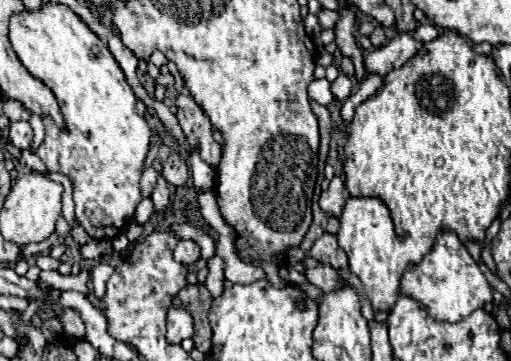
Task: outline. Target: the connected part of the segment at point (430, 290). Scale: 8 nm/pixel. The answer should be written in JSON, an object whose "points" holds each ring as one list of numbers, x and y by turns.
{"points":[[450,231,440,233,432,251,404,273,400,289,404,295,420,301,428,313,440,321,462,321,468,313,492,303,492,287,488,285,484,273,460,243,456,233]]}

